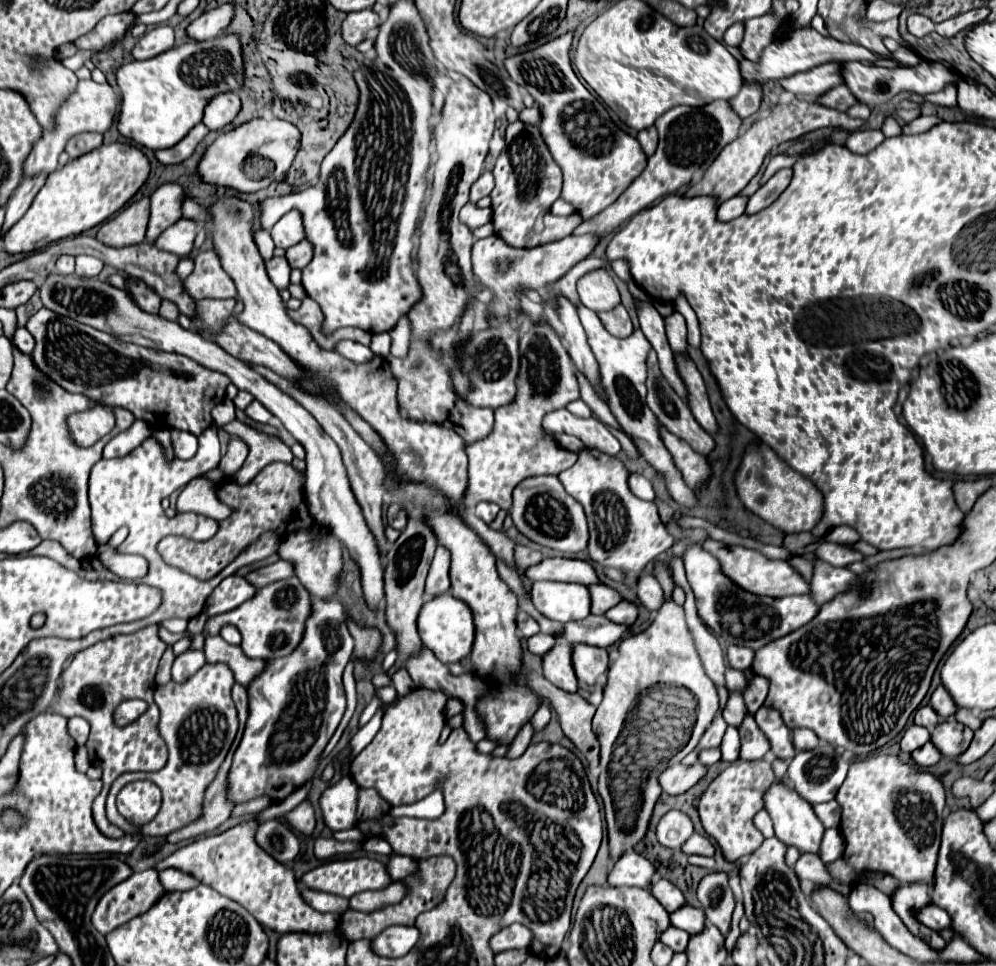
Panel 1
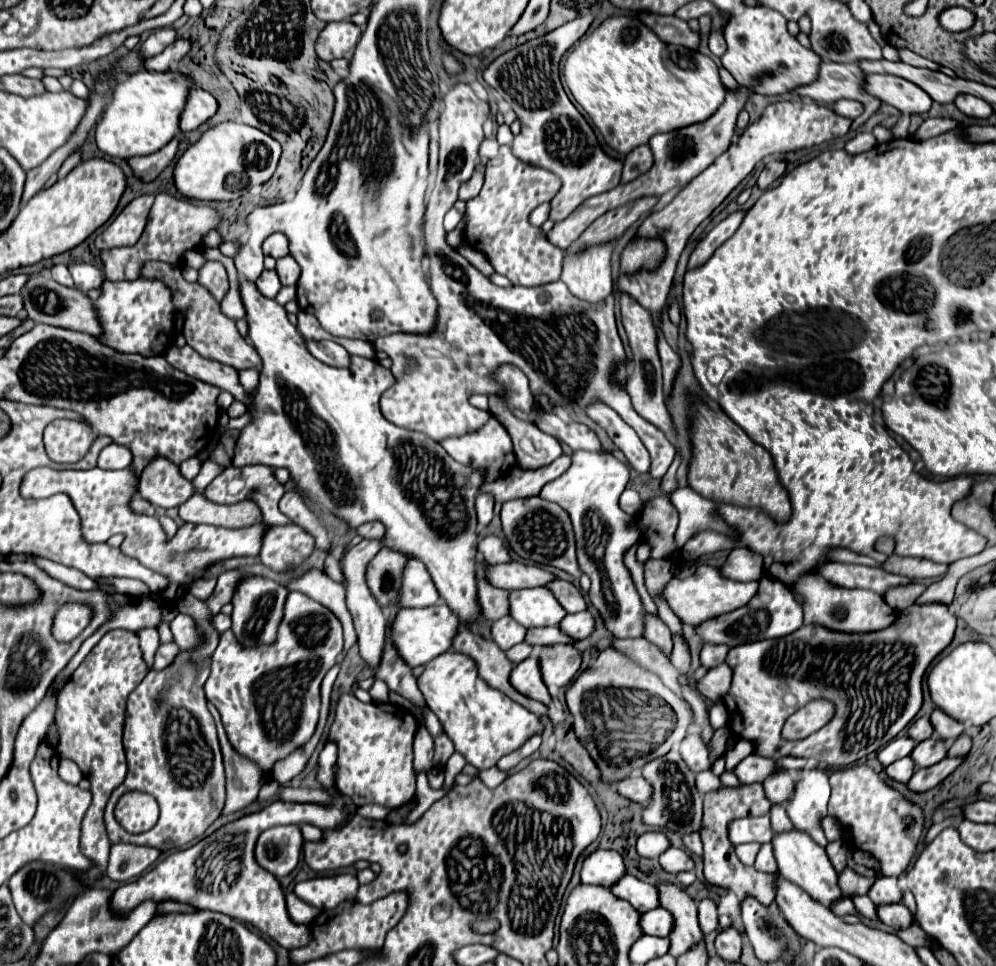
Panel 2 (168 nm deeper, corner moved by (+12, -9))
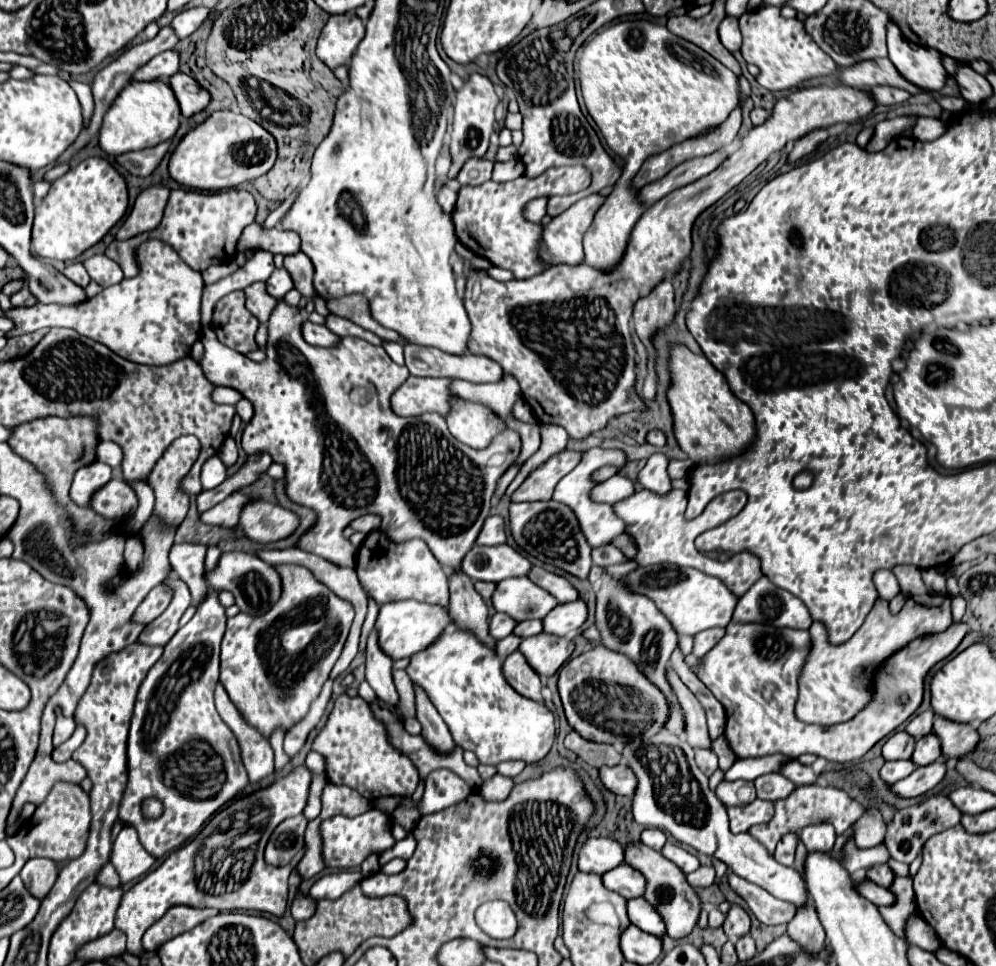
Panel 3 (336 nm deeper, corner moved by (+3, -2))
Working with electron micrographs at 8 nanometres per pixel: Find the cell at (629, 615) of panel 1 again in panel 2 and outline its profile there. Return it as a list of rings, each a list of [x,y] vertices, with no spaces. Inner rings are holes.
[[[588,610],[586,612],[578,612],[578,614],[566,614],[566,620],[562,620],[560,628],[568,636],[584,640],[594,632],[594,616]]]

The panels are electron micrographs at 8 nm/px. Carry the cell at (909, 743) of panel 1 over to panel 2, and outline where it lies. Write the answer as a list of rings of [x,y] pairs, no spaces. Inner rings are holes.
[[[900,734],[900,736],[896,736],[894,740],[890,740],[886,744],[886,748],[878,754],[878,760],[884,766],[888,766],[888,764],[892,764],[892,762],[896,762],[896,760],[900,760],[904,756],[910,756],[912,750],[914,750],[914,746],[916,746],[914,740],[910,740],[906,734]]]

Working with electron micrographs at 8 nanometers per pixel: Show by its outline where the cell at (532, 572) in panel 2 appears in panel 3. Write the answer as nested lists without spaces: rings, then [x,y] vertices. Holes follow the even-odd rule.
[[[503,543],[503,545],[491,545],[491,547],[475,545],[463,557],[461,567],[463,567],[463,573],[467,573],[475,581],[499,583],[507,577],[527,575],[527,569],[531,569],[531,563],[513,547]]]

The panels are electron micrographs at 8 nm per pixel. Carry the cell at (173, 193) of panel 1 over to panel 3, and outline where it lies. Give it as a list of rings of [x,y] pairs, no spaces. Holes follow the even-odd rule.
[[[243,187],[217,191],[217,193],[179,188],[177,191],[171,191],[171,197],[159,227],[139,233],[125,241],[113,241],[107,247],[105,255],[117,261],[125,277],[129,279],[129,277],[135,277],[139,271],[135,261],[135,247],[139,247],[147,239],[161,239],[171,247],[175,247],[177,253],[183,257],[183,261],[187,261],[187,265],[191,265],[195,271],[205,271],[209,265],[221,265],[227,259],[231,261],[235,257],[237,241],[243,229],[255,223],[255,215],[257,215],[257,203],[253,195]]]

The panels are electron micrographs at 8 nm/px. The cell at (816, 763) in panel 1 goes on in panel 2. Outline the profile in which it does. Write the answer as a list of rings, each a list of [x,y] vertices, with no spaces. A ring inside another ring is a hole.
[[[802,768],[800,780],[796,780],[794,792],[786,804],[786,814],[792,820],[794,828],[808,832],[818,844],[826,847],[828,840],[824,838],[820,818],[826,816],[826,806],[830,798],[828,774],[818,768]]]

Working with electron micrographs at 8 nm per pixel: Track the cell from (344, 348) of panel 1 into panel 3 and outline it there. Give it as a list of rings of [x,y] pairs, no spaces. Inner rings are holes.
[[[305,321],[301,325],[301,333],[309,345],[317,345],[317,347],[333,347],[339,341],[339,337],[335,333],[331,333],[325,325],[317,325],[311,321]]]

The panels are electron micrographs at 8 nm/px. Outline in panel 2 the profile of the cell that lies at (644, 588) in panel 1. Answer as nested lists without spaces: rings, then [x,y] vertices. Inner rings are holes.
[[[646,612],[646,618],[642,620],[644,624],[644,638],[650,640],[652,644],[656,644],[660,650],[664,650],[666,654],[672,652],[672,634],[670,628],[660,620],[660,616]]]

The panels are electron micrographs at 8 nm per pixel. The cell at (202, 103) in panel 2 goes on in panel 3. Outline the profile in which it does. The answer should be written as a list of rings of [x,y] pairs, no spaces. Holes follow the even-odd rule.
[[[175,73],[173,77],[169,77],[167,83],[179,103],[183,117],[191,117],[207,107],[207,101],[209,101],[207,91],[193,77],[185,73]]]

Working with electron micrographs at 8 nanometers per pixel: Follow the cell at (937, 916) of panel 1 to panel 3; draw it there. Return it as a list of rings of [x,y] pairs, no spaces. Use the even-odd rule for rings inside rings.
[[[865,879],[865,881],[861,881],[861,883],[853,881],[853,885],[855,885],[855,891],[857,891],[861,897],[865,897],[867,901],[871,901],[871,903],[877,905],[877,907],[881,907],[881,905],[891,905],[891,903],[895,901],[895,897],[893,897],[893,893],[891,893],[889,889],[883,889],[883,887],[879,887],[879,885],[871,883],[869,879]]]

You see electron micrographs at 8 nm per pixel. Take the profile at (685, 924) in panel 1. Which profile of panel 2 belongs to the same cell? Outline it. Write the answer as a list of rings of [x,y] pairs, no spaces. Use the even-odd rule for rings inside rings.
[[[656,908],[654,912],[642,914],[642,932],[644,934],[670,936],[672,926],[674,926],[674,916],[664,908]]]

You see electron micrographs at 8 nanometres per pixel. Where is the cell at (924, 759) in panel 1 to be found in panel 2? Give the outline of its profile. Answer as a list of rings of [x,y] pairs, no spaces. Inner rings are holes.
[[[906,756],[906,758],[894,762],[894,764],[890,764],[890,766],[886,768],[886,774],[888,774],[892,780],[898,780],[898,782],[910,780],[910,778],[914,776],[914,772],[916,772],[916,764],[914,764],[914,760],[912,760],[910,756]]]

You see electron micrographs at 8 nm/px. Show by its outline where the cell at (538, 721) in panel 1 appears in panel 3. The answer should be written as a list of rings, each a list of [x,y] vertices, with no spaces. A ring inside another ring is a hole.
[[[505,761],[505,763],[497,765],[497,771],[499,771],[499,775],[513,779],[523,771],[523,767],[525,767],[525,763],[521,763],[521,761]]]

